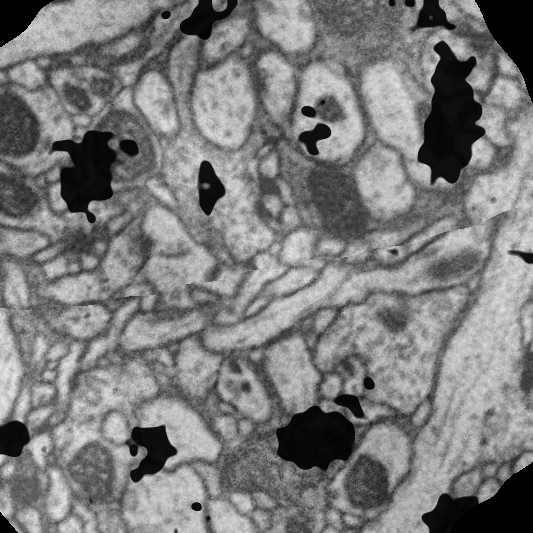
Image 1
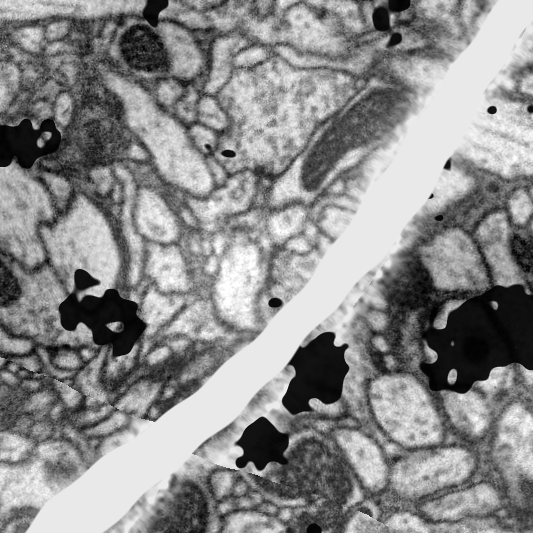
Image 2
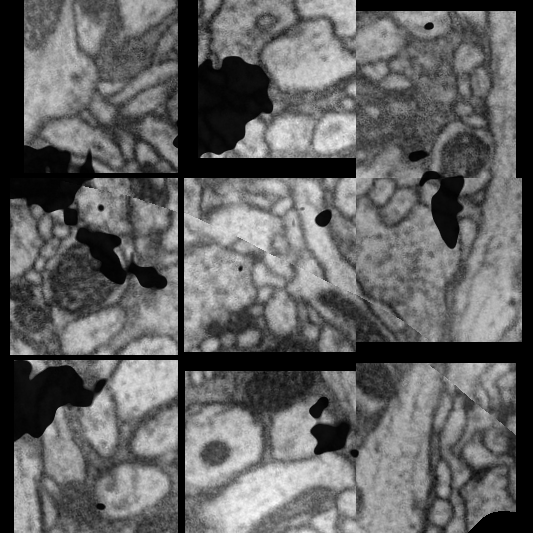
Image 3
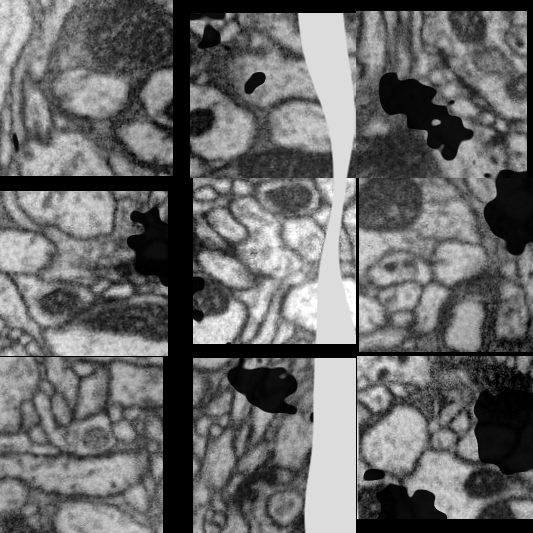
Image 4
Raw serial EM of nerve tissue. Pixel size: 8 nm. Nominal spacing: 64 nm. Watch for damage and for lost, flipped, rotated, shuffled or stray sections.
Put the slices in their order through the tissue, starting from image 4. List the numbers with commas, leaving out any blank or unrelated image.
4, 1, 3, 2

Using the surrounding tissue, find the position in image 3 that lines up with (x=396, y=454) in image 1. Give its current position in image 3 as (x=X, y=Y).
(x=475, y=178)

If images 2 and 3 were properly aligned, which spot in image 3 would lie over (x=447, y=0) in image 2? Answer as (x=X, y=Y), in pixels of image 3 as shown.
(x=482, y=437)

